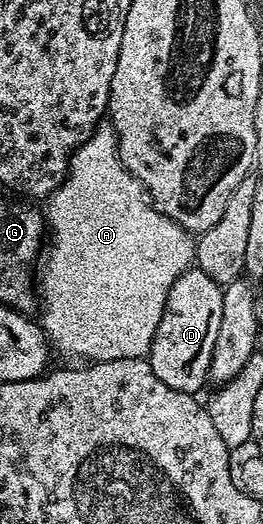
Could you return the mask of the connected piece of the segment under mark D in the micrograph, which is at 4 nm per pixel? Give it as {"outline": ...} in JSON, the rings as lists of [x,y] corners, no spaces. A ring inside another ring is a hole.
{"outline":[[[190,268],[182,272],[169,289],[165,311],[159,320],[159,328],[155,328],[155,340],[147,355],[155,376],[163,380],[167,388],[196,395],[197,390],[207,386],[219,320],[223,320],[222,286],[202,270]]]}

